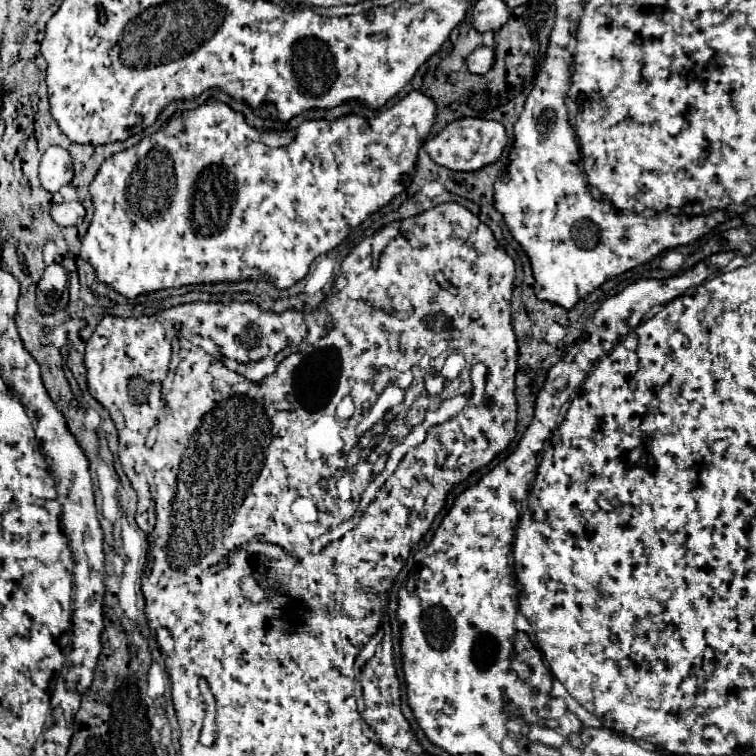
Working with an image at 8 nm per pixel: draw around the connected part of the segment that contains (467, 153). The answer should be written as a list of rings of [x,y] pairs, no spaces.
[[[459,119],[449,123],[439,135],[425,141],[423,149],[441,167],[451,171],[479,171],[485,165],[495,163],[507,145],[505,127],[499,121],[489,119]]]

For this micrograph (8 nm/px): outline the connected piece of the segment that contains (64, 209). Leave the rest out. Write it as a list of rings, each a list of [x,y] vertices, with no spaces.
[[[71,201],[71,203],[59,203],[51,209],[51,219],[59,225],[59,227],[71,227],[71,225],[81,225],[85,217],[85,209],[79,201]]]

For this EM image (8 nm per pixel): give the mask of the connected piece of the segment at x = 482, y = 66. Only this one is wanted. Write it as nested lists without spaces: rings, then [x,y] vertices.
[[[479,47],[467,57],[467,67],[471,73],[483,75],[491,69],[493,61],[495,61],[495,51],[491,47]]]

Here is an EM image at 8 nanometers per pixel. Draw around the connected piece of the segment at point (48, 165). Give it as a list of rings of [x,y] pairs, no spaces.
[[[49,147],[39,163],[41,187],[49,193],[55,193],[63,185],[71,183],[71,179],[73,179],[73,167],[69,153],[63,147]]]

